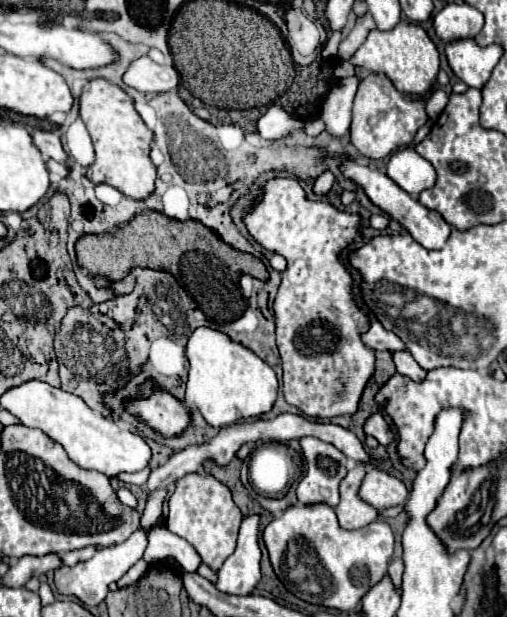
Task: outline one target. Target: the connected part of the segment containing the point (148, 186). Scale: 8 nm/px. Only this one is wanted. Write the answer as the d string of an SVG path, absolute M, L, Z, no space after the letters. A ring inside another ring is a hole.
M104 78L90 80L82 88L80 118L90 132L96 152L96 160L88 166L86 178L92 184L110 184L124 196L134 200L148 198L154 190L156 180L156 166L150 162L148 156L152 132L146 128L138 112L134 110L134 104L128 98L128 94Z

